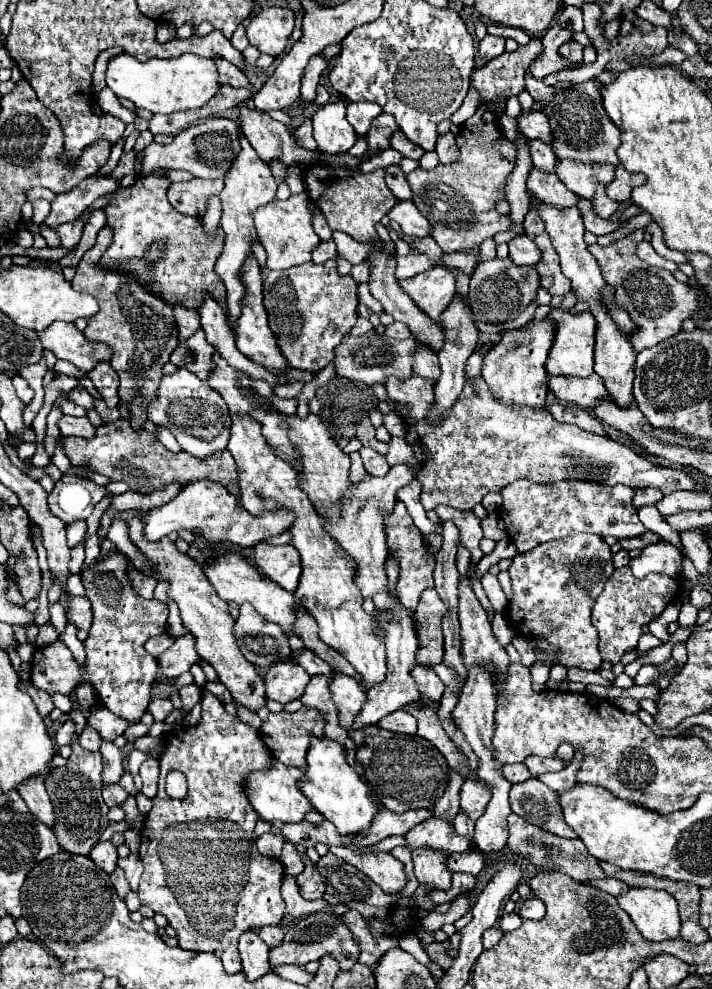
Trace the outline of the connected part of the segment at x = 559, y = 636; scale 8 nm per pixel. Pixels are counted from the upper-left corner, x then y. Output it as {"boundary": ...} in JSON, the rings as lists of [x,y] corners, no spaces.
{"boundary":[[[578,534],[558,542],[546,542],[546,546],[536,546],[526,554],[514,556],[512,566],[508,568],[514,588],[506,612],[510,626],[532,642],[546,640],[556,644],[560,648],[558,662],[562,666],[598,670],[602,658],[590,610],[612,572],[610,546],[596,534]]]}

